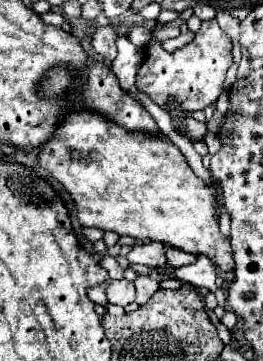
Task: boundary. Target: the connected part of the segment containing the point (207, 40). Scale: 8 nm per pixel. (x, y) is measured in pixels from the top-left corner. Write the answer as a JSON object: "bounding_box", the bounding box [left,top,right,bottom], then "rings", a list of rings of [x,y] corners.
{"bounding_box":[136,20,234,112],"rings":[[[216,20],[202,22],[194,42],[176,52],[166,52],[160,44],[148,44],[146,58],[136,76],[136,88],[148,94],[162,108],[168,98],[176,98],[186,112],[204,110],[222,94],[226,72],[234,64],[232,46],[232,38],[218,26]]]}

